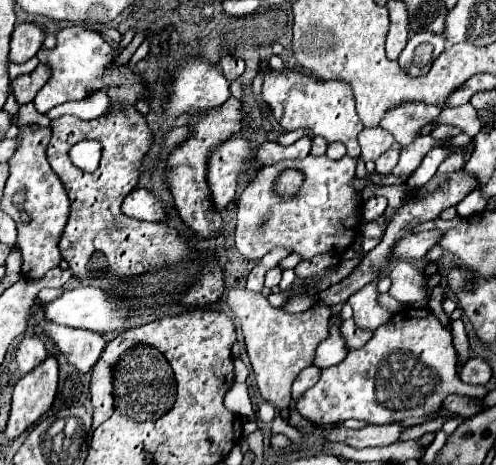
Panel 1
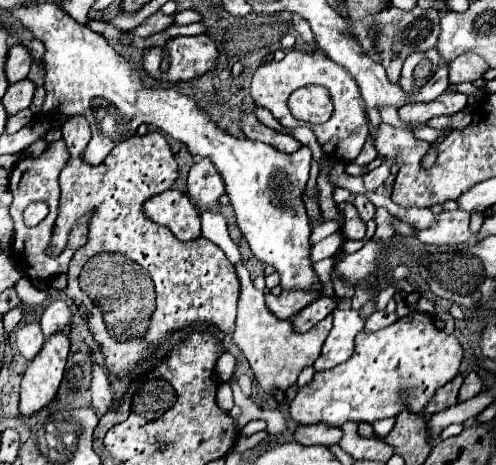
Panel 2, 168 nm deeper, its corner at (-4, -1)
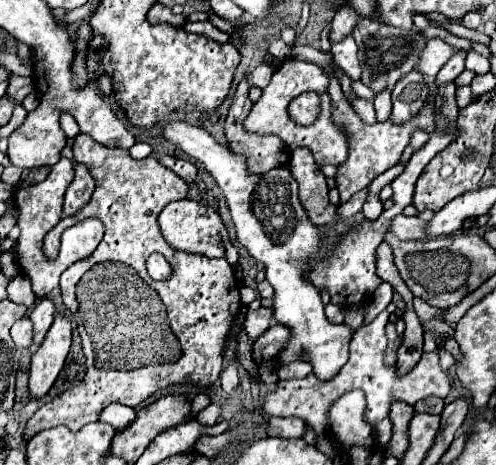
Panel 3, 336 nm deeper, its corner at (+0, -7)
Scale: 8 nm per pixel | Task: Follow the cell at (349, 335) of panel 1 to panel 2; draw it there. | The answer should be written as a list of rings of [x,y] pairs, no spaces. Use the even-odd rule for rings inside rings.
[[[375,312],[367,318],[367,324],[365,324],[365,330],[379,330],[379,328],[385,328],[387,324],[393,324],[397,320],[397,314],[389,314],[389,312]]]

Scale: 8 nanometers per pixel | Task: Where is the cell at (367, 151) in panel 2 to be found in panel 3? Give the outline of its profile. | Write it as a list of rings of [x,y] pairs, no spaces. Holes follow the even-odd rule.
[[[295,44],[293,46],[293,58],[297,60],[309,60],[309,62],[315,62],[323,68],[323,72],[327,74],[329,78],[329,96],[333,100],[333,106],[335,106],[335,124],[341,124],[347,128],[347,134],[349,134],[349,144],[351,144],[351,152],[349,152],[349,160],[345,160],[341,166],[339,166],[339,172],[335,176],[337,180],[337,190],[341,194],[341,204],[345,204],[357,190],[365,188],[371,184],[371,180],[375,180],[379,174],[383,174],[387,168],[395,166],[405,150],[405,146],[409,144],[411,140],[411,134],[415,130],[427,130],[427,132],[433,132],[435,128],[435,106],[427,100],[423,104],[423,108],[413,116],[409,118],[407,122],[403,124],[395,124],[393,120],[385,120],[385,122],[377,122],[373,126],[367,126],[363,124],[363,120],[353,112],[353,108],[349,106],[349,102],[345,100],[343,92],[341,92],[341,86],[339,86],[339,80],[335,76],[335,68],[333,68],[333,60],[331,60],[331,54],[323,52],[323,50],[315,50],[311,46],[299,46]]]

